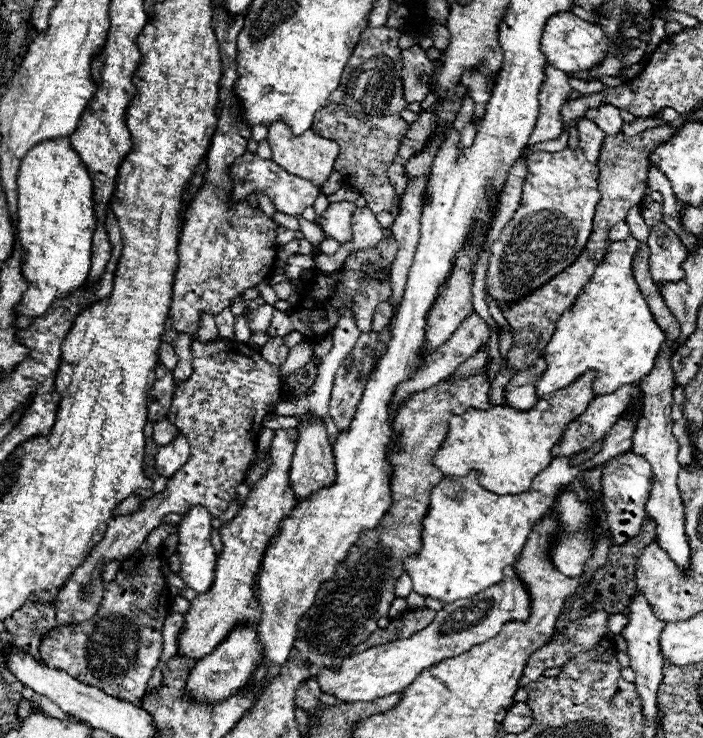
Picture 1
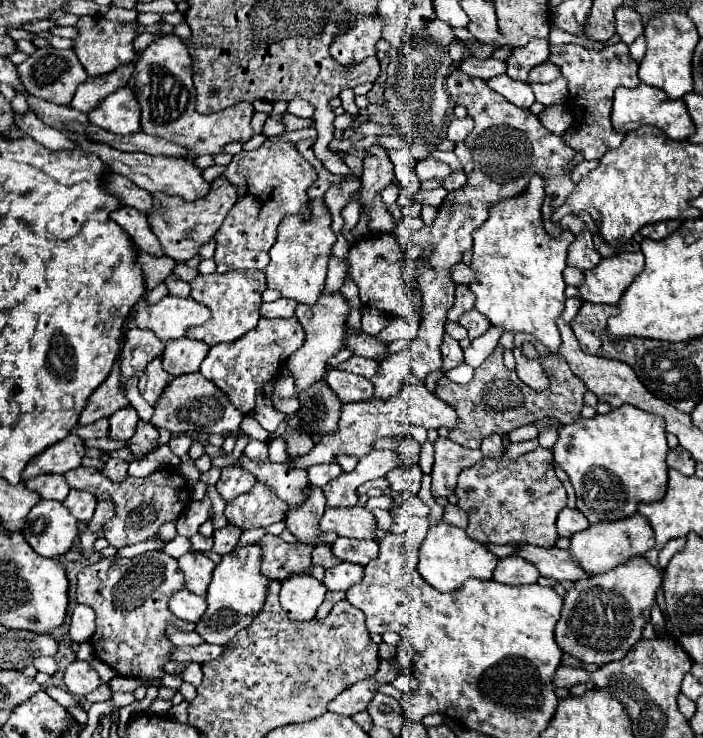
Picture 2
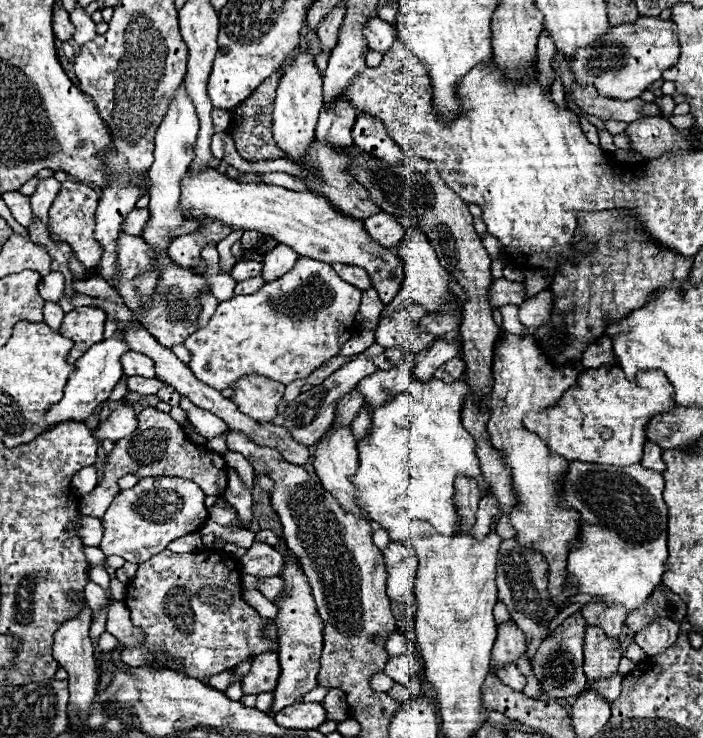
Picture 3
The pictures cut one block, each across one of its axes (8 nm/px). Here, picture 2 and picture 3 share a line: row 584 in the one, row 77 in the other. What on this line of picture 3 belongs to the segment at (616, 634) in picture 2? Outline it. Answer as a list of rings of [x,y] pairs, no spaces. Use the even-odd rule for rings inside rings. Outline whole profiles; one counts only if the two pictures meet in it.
[[[640,16],[634,24],[612,26],[602,38],[578,48],[570,58],[570,72],[580,86],[594,86],[600,96],[612,100],[638,98],[662,72],[678,62],[676,28],[670,20]]]

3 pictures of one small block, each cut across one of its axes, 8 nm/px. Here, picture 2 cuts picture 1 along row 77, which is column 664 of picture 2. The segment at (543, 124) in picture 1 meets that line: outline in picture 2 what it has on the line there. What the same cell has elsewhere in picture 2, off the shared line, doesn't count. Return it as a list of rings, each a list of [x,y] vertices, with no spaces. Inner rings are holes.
[[[674,538],[674,540],[670,540],[670,542],[658,552],[658,564],[660,564],[660,568],[666,568],[666,566],[668,566],[668,560],[670,560],[674,554],[682,552],[684,548],[686,548],[686,538]]]

